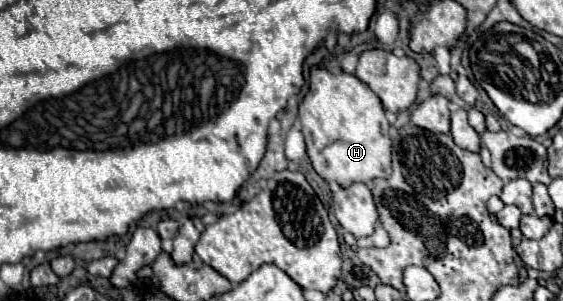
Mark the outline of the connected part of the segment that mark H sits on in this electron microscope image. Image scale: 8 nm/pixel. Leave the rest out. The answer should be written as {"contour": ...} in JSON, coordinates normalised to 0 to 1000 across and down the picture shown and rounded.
{"contour":[[[556,219],[549,306],[531,346],[531,405],[545,472],[545,518],[563,578],[581,605],[602,605],[606,618],[620,618],[623,605],[659,605],[663,591],[687,591],[687,578],[694,578],[694,458],[684,359],[673,319],[634,252],[613,239],[595,246],[581,226]]]}

